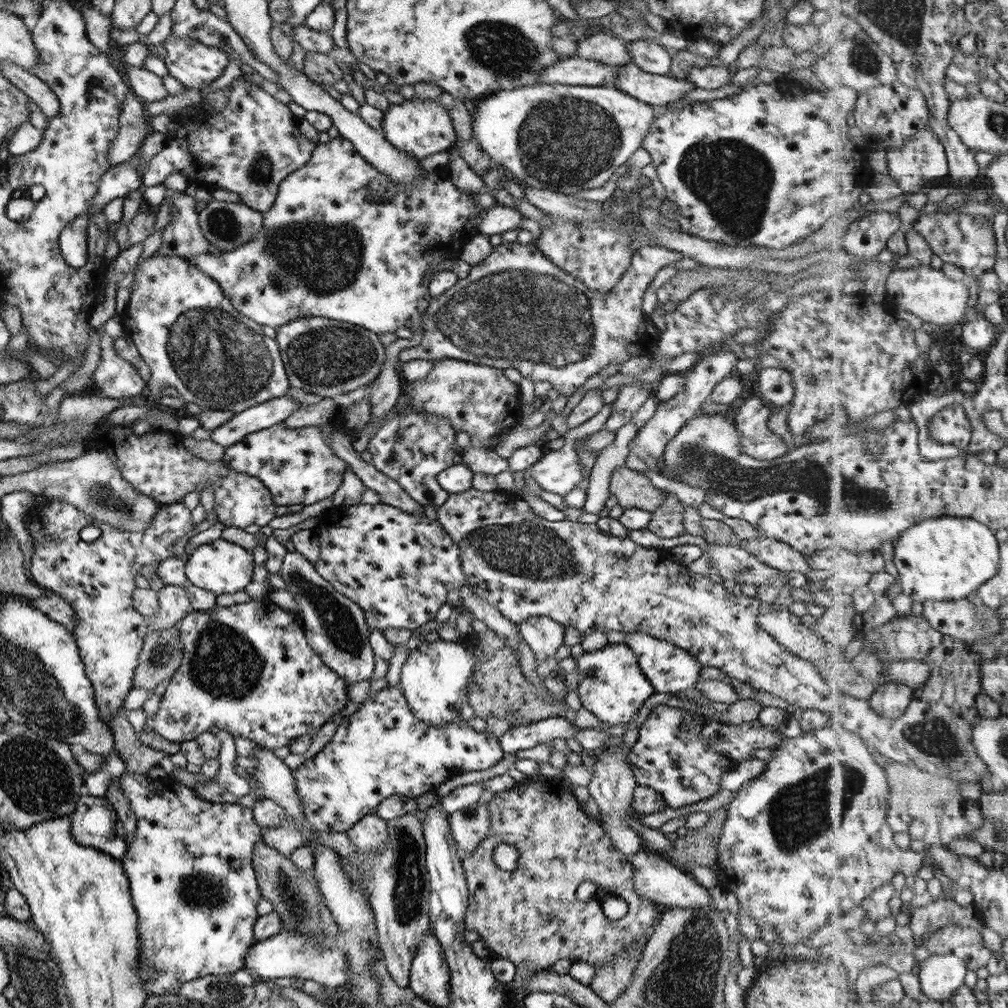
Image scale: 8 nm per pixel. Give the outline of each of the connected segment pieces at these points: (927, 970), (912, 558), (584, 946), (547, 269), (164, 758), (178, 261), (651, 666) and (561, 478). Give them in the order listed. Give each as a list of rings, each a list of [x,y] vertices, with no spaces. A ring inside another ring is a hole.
[[[932,954],[930,957],[919,962],[918,975],[923,992],[928,998],[933,998],[937,1001],[949,1001],[956,993],[956,990],[965,984],[965,976],[967,976],[967,972],[969,972],[967,963],[956,954]]]
[[[967,517],[927,519],[906,530],[894,543],[894,564],[904,594],[924,604],[928,600],[965,599],[1001,568],[1000,543],[995,531]]]
[[[548,778],[547,780],[527,781],[525,783],[517,783],[513,789],[496,792],[494,796],[486,802],[486,807],[490,816],[490,823],[487,832],[484,834],[482,841],[475,845],[474,851],[466,857],[460,859],[464,876],[466,877],[466,887],[468,892],[467,910],[463,916],[463,926],[466,930],[474,930],[478,934],[478,938],[489,947],[492,957],[506,958],[515,965],[513,978],[506,987],[523,987],[526,984],[526,978],[533,976],[538,970],[550,968],[554,963],[561,959],[567,959],[571,963],[586,962],[594,969],[599,968],[600,964],[610,964],[610,960],[618,954],[622,954],[624,950],[632,950],[635,946],[642,949],[647,940],[647,927],[653,924],[653,921],[659,916],[655,912],[655,904],[646,898],[640,897],[636,890],[632,887],[632,868],[629,864],[627,856],[621,854],[606,838],[606,834],[600,827],[595,817],[585,814],[582,806],[575,800],[571,790],[556,778]],[[500,844],[510,844],[517,849],[518,857],[515,870],[501,870],[492,859],[492,852],[495,846]],[[588,880],[593,882],[596,890],[593,897],[587,901],[578,901],[575,898],[575,888],[582,881]],[[623,890],[629,890],[629,904],[627,904],[627,913],[619,920],[609,921],[602,913],[601,901],[606,896],[621,896]]]
[[[533,241],[525,245],[516,242],[502,242],[497,248],[493,247],[491,254],[488,254],[481,262],[471,266],[469,275],[466,278],[458,280],[452,288],[449,288],[440,296],[431,297],[431,300],[427,303],[420,318],[422,326],[421,341],[413,348],[401,349],[398,352],[398,360],[404,363],[408,360],[438,361],[441,359],[455,359],[501,370],[505,368],[515,368],[522,378],[528,378],[533,383],[539,382],[539,380],[547,380],[551,387],[555,388],[559,393],[572,396],[573,400],[578,396],[578,390],[581,384],[585,382],[589,376],[598,374],[598,372],[608,364],[620,364],[620,362],[629,360],[629,358],[635,358],[635,356],[650,356],[652,354],[660,332],[655,325],[653,325],[649,316],[645,315],[641,310],[641,300],[647,286],[651,284],[651,280],[655,278],[655,274],[659,272],[659,269],[662,266],[672,265],[682,257],[680,252],[660,246],[644,245],[639,247],[636,251],[633,251],[627,270],[619,277],[619,281],[615,283],[613,289],[609,289],[609,291],[605,293],[597,293],[597,291],[587,289],[587,287],[583,286],[583,283],[571,277],[571,274],[567,274],[562,268],[557,268],[546,256],[542,255],[542,252],[534,245]]]
[[[120,706],[107,724],[112,734],[114,750],[119,751],[119,755],[125,761],[124,772],[141,774],[146,773],[151,767],[166,764],[170,756],[157,750],[147,750],[139,742],[133,727],[129,725],[126,713]]]
[[[157,252],[138,262],[134,270],[127,306],[119,316],[124,334],[131,339],[150,370],[150,377],[145,382],[149,389],[145,404],[150,407],[147,413],[155,416],[143,428],[157,430],[164,436],[180,434],[178,420],[155,407],[160,390],[165,386],[173,386],[185,403],[193,402],[203,409],[230,410],[234,413],[285,394],[289,387],[288,380],[276,342],[263,335],[259,324],[232,307],[215,280],[205,276],[188,259]]]
[[[629,633],[625,635],[624,644],[635,656],[639,670],[653,687],[654,693],[680,696],[684,690],[692,689],[697,683],[702,667],[687,652],[676,648],[672,643],[655,639],[643,633]]]
[[[603,404],[595,416],[592,416],[589,420],[585,420],[585,422],[583,422],[583,424],[579,424],[578,427],[566,431],[561,436],[564,440],[560,449],[544,449],[539,460],[536,460],[535,464],[532,464],[528,469],[530,476],[543,490],[553,492],[553,494],[559,494],[559,496],[562,497],[565,493],[578,486],[578,482],[582,479],[584,470],[582,469],[580,458],[576,455],[574,443],[576,440],[583,439],[602,430],[604,428],[605,421],[610,415],[610,411],[611,407],[609,404]]]

